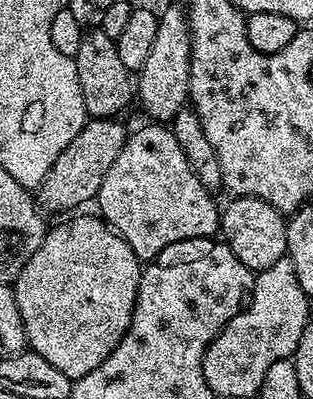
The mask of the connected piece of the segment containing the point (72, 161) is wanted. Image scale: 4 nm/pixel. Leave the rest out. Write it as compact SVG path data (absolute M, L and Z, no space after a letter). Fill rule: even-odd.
M86 119L83 130L79 130L79 134L75 134L75 138L71 138L71 146L67 146L67 150L63 150L63 154L59 154L59 158L55 158L55 166L51 166L51 170L47 174L45 181L41 183L41 187L36 189L35 199L42 212L52 214L52 212L65 212L61 214L69 214L80 204L96 201L99 186L103 186L103 178L107 178L107 170L111 170L111 166L115 162L115 158L119 158L119 150L123 150L127 128L121 125L120 119Z

